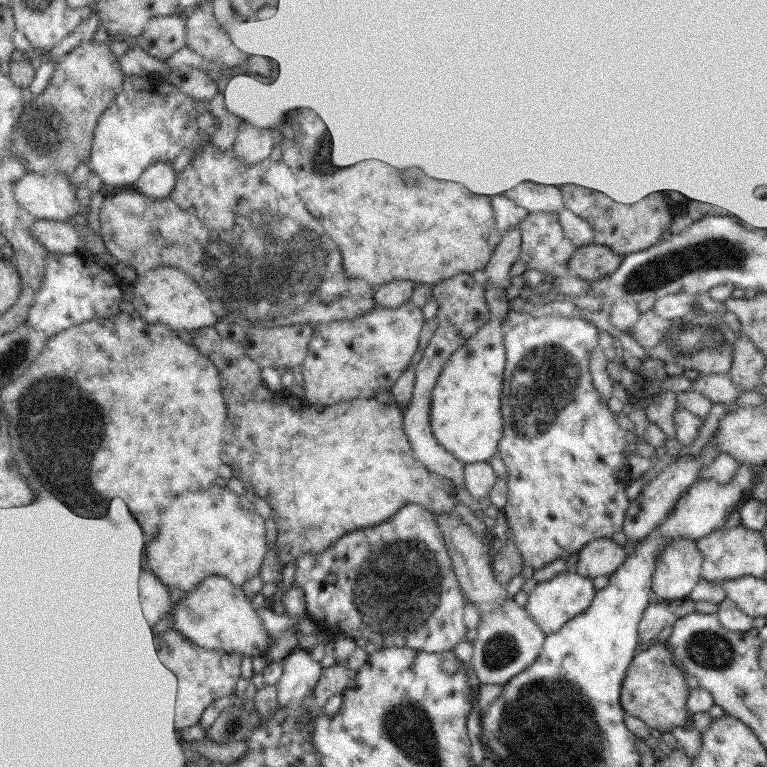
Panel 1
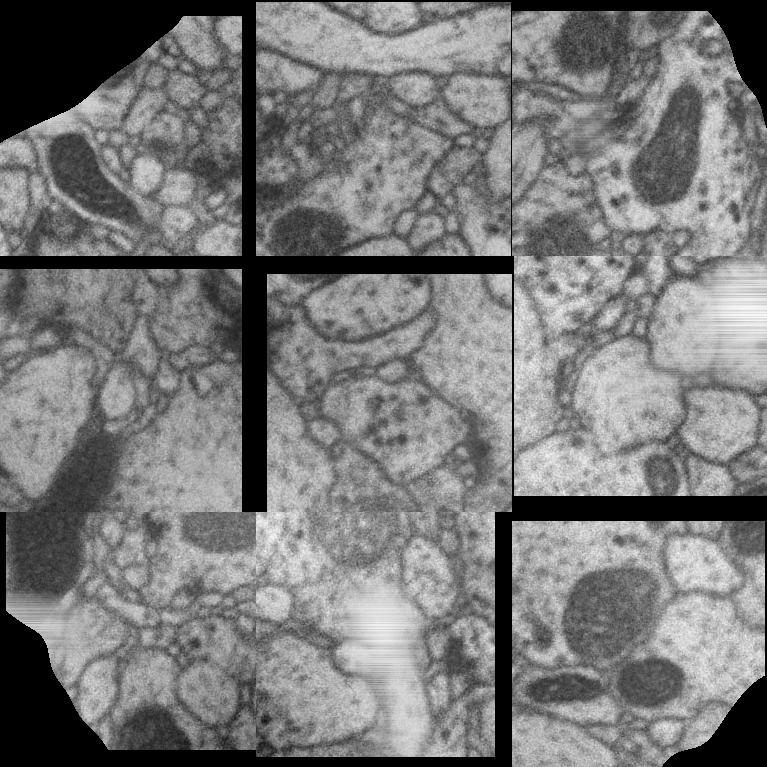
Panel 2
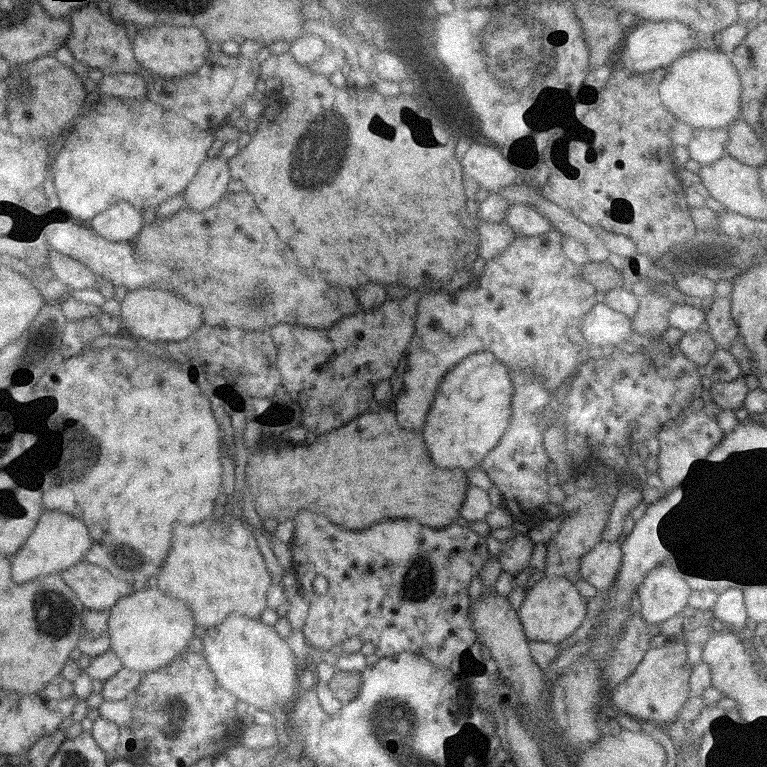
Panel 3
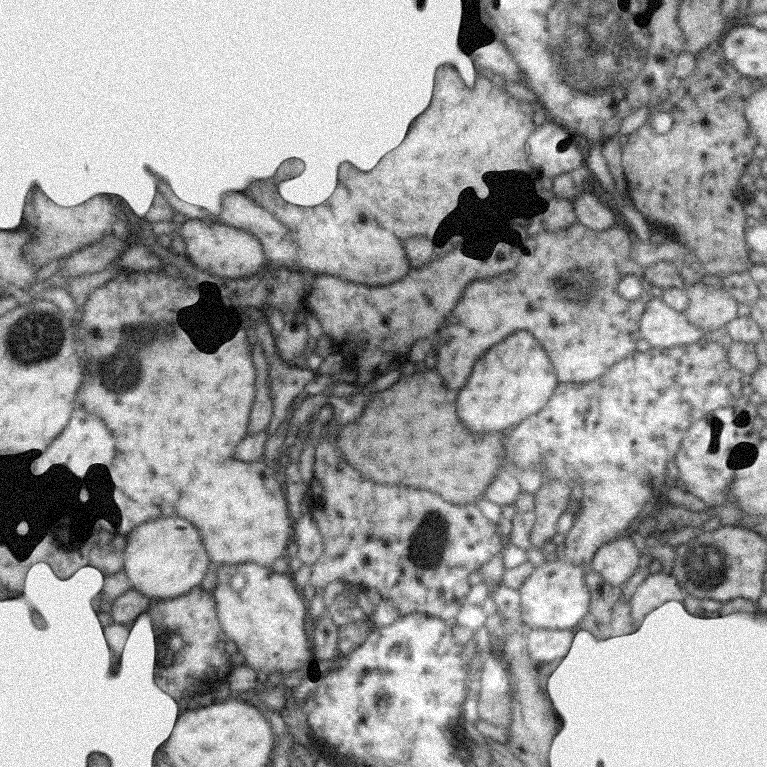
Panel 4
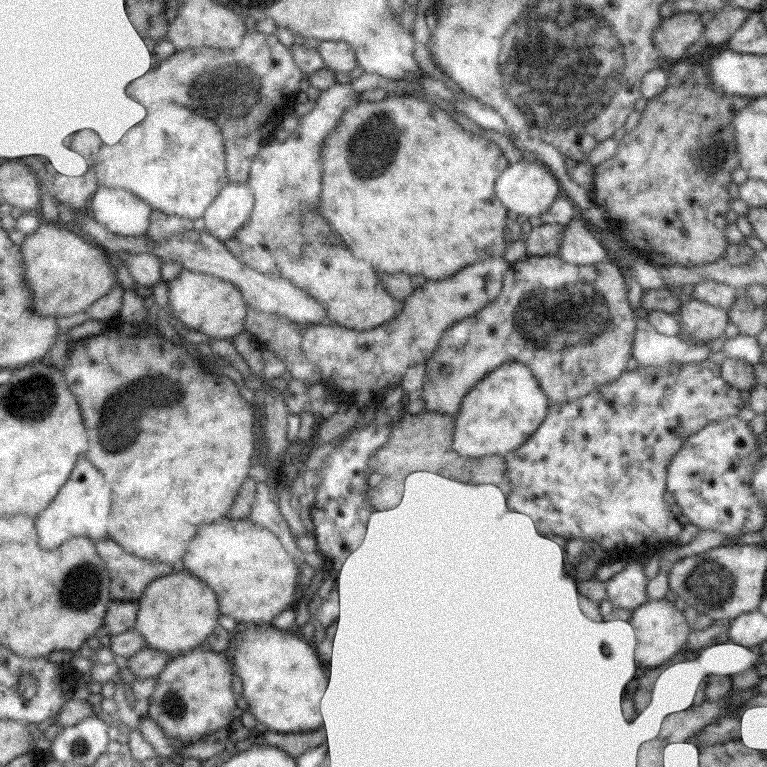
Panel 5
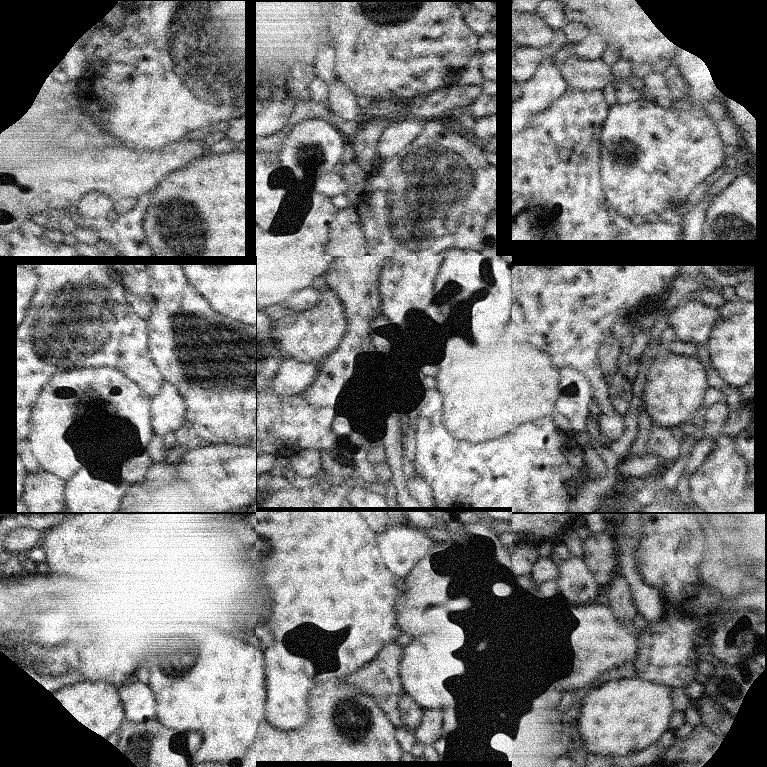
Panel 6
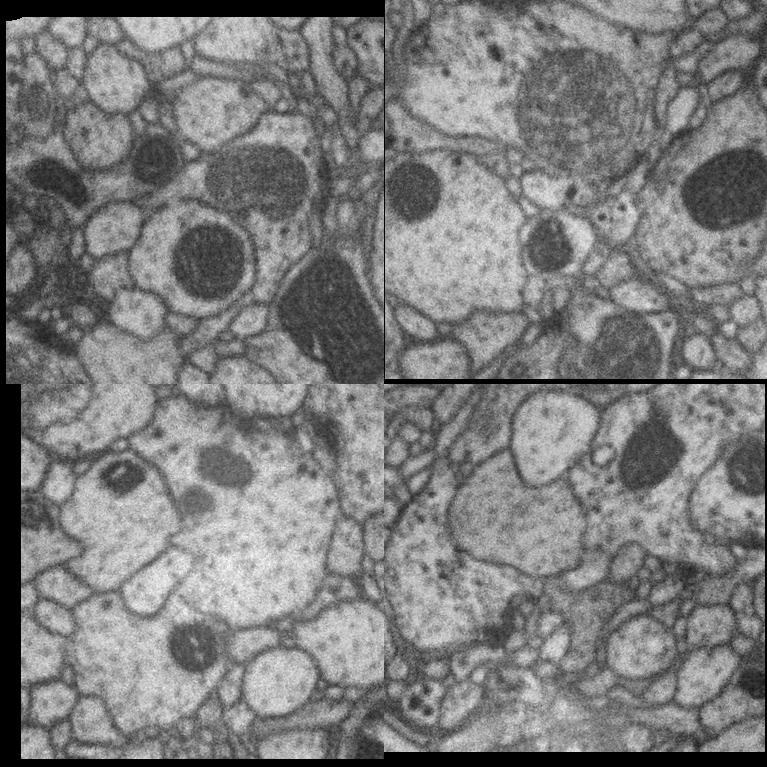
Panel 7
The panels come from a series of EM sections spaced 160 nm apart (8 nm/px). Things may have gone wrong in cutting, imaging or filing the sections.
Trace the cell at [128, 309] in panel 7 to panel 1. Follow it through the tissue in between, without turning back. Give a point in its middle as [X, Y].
[160, 181]

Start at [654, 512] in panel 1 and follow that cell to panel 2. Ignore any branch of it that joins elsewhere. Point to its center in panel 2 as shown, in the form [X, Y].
[270, 71]

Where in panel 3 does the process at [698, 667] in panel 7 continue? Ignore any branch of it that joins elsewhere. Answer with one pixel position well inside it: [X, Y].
[665, 592]

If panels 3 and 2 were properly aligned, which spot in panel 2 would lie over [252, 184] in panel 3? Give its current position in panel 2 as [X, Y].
[256, 568]

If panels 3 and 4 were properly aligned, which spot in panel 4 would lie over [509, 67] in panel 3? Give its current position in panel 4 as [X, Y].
[587, 55]

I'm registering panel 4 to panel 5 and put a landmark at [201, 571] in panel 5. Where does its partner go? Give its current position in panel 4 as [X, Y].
[205, 513]

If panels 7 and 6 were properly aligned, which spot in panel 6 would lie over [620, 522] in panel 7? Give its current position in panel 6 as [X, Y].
[569, 306]

